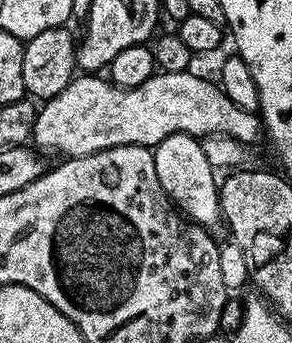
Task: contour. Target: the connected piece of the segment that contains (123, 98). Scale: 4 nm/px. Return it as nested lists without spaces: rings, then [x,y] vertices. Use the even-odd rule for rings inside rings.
[[[156,71],[136,89],[123,89],[100,75],[77,75],[66,91],[39,106],[31,144],[45,154],[61,153],[59,156],[67,159],[123,145],[155,147],[175,133],[189,133],[197,139],[213,135],[233,137],[241,144],[250,145],[263,139],[264,128],[256,113],[242,111],[238,103],[230,103],[215,80],[207,81],[196,71]]]

